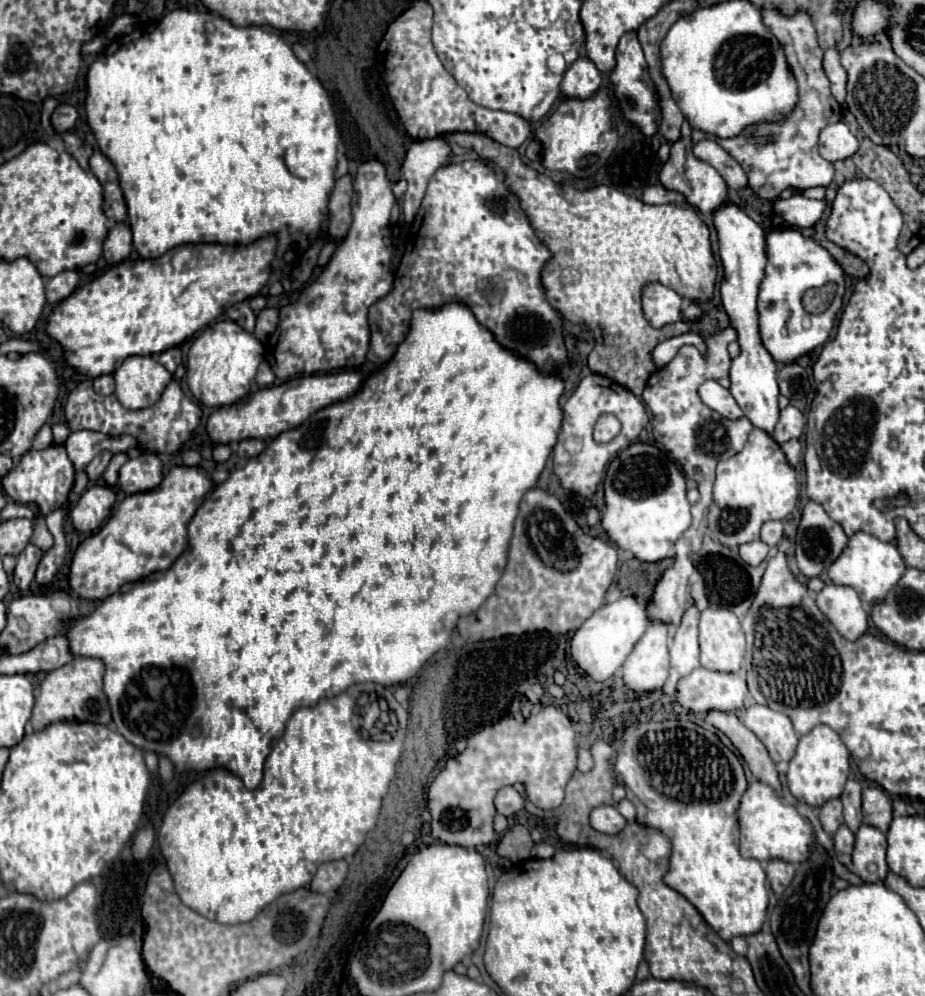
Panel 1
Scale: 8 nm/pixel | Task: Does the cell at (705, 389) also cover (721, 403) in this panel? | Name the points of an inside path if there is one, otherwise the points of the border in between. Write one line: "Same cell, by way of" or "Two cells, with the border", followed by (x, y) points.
Same cell, by way of (712, 396)

